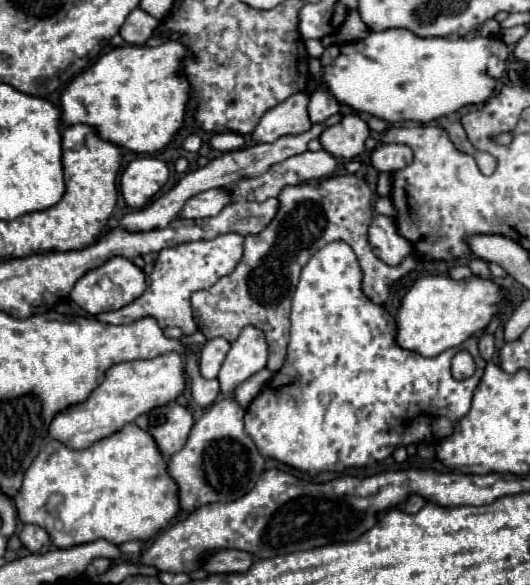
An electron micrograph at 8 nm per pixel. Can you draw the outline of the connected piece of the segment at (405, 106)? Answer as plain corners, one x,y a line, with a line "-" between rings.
410,30
370,32
364,40
328,46
320,58
324,82
338,102
386,122
430,122
470,104
486,102
502,78
508,46
496,36
420,38

